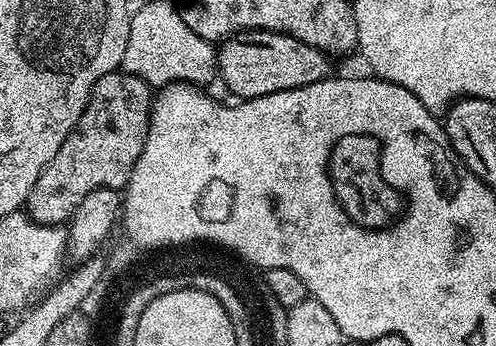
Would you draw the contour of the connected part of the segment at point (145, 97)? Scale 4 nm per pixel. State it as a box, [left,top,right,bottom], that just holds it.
[24,70,154,225]

